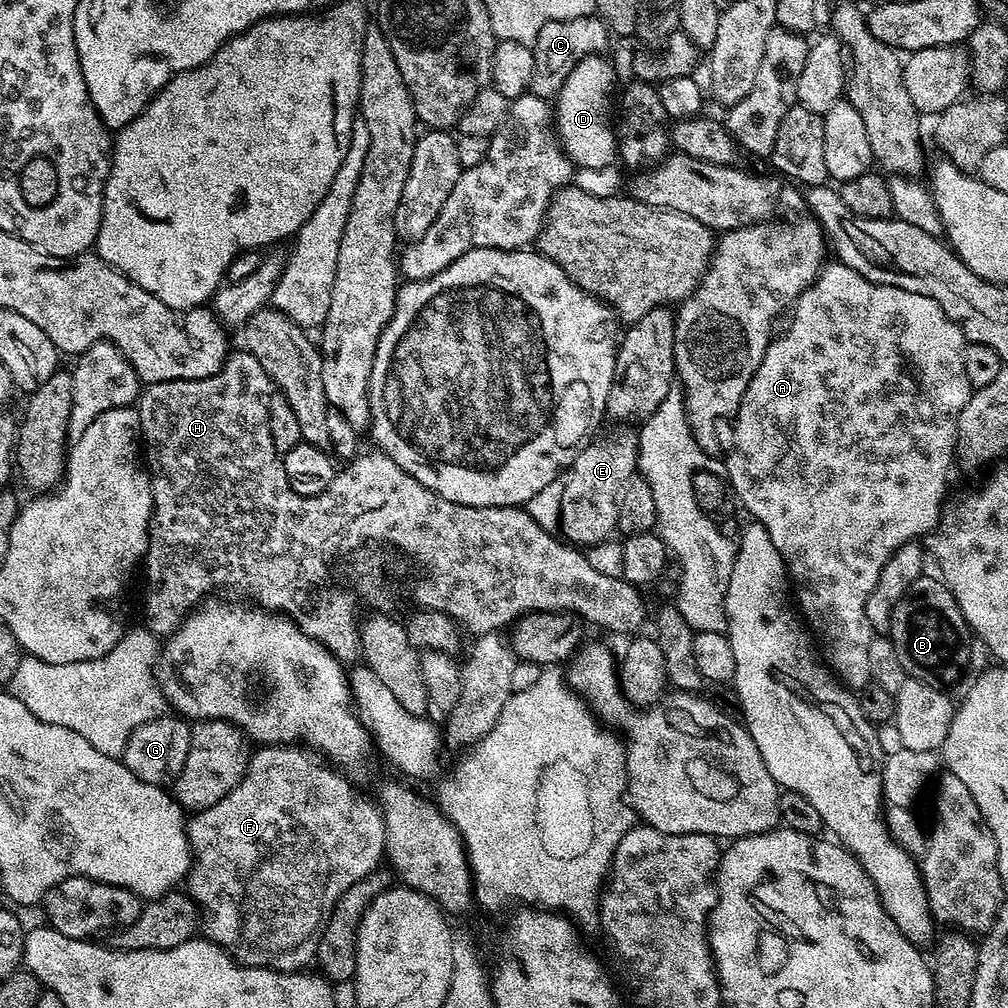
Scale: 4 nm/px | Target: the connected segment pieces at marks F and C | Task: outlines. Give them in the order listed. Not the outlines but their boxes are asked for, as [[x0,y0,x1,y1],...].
[[186,744,385,972],[530,14,610,101]]

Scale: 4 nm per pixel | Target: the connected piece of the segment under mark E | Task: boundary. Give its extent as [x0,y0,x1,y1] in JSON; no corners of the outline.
[558,426,640,545]

